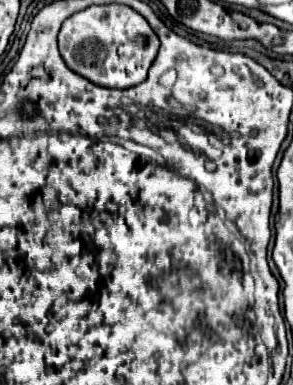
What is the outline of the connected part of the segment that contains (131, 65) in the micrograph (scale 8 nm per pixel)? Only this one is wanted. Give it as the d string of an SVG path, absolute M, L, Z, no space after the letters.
M104 4L90 6L64 20L58 36L64 62L76 74L106 88L130 88L146 80L148 68L158 54L158 36L130 6Z

